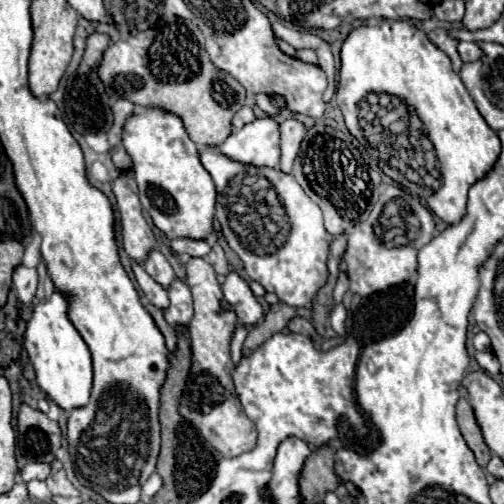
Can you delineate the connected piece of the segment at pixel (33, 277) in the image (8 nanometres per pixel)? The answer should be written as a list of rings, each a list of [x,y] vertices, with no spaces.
[[[23,264],[17,266],[13,272],[13,290],[23,304],[31,304],[37,290],[37,270]]]

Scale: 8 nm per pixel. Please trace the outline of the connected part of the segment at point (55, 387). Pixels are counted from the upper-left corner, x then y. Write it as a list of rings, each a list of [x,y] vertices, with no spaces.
[[[53,292],[49,300],[39,302],[33,308],[33,316],[27,322],[25,330],[25,348],[29,354],[29,362],[35,368],[37,384],[39,388],[53,400],[59,408],[65,412],[71,412],[73,408],[81,408],[89,400],[91,392],[91,354],[81,338],[81,334],[75,330],[75,326],[67,318],[67,306],[69,302],[61,292]]]

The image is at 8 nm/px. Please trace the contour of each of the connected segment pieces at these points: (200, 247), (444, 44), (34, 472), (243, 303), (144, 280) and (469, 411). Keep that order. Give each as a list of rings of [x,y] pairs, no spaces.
[[[177,238],[171,242],[173,252],[187,254],[187,256],[205,256],[209,254],[209,244],[205,240],[189,240],[189,238]]]
[[[437,28],[437,30],[431,30],[429,32],[429,38],[433,40],[433,44],[437,44],[445,54],[449,54],[451,62],[453,62],[453,70],[459,72],[461,70],[461,58],[459,58],[459,52],[457,52],[457,40],[449,36],[449,32],[445,28]]]
[[[31,462],[27,466],[21,468],[21,480],[23,482],[29,482],[29,480],[45,480],[47,476],[51,474],[51,466],[49,464],[43,464],[43,462]]]
[[[237,272],[227,274],[227,280],[223,284],[223,296],[225,296],[225,300],[223,300],[225,308],[233,310],[237,314],[239,322],[253,326],[263,320],[263,308],[257,302],[257,298],[253,296],[247,280],[241,274],[237,274]]]
[[[133,262],[133,272],[135,272],[135,278],[137,278],[137,282],[139,282],[139,286],[141,286],[141,290],[145,292],[145,296],[147,296],[147,300],[153,304],[153,306],[157,306],[157,308],[161,308],[161,310],[165,310],[167,306],[169,306],[169,296],[167,296],[167,290],[165,288],[161,288],[137,262]]]
[[[461,398],[457,402],[457,424],[459,424],[459,430],[461,430],[467,446],[473,450],[477,464],[485,468],[485,464],[491,458],[491,452],[489,452],[489,448],[481,436],[481,430],[477,426],[475,416],[473,416],[473,408],[471,408],[467,398]]]

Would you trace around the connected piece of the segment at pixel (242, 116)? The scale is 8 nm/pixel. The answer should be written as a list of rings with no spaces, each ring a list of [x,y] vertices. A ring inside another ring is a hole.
[[[243,106],[243,108],[233,116],[233,130],[243,128],[249,120],[255,120],[255,114],[253,114],[253,110],[251,110],[249,106]]]

